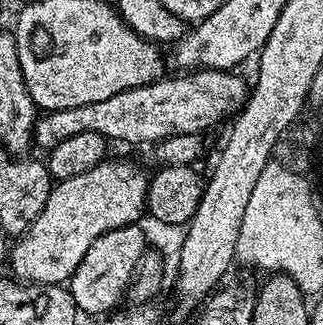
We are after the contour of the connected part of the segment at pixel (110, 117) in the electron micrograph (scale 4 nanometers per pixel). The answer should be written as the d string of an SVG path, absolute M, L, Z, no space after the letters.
M199 68L182 76L164 76L147 86L109 96L109 100L97 100L97 104L44 113L35 123L34 145L50 152L61 140L77 136L77 132L97 132L102 138L116 138L119 142L158 144L175 134L203 134L223 117L238 114L247 102L249 82L239 72Z

